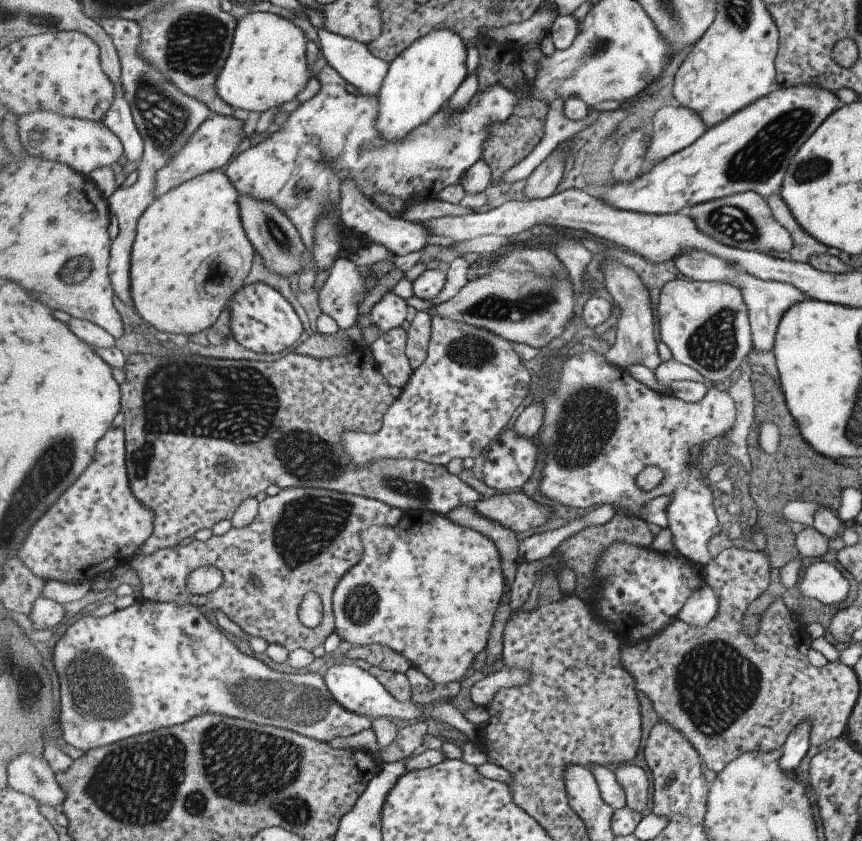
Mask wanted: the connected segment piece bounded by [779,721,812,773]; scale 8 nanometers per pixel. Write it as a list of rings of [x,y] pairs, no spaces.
[[[802,721],[788,735],[787,741],[781,746],[780,770],[794,772],[808,750],[811,721]]]

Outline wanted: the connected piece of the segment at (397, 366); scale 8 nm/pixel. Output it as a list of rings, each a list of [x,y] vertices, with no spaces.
[[[397,327],[380,334],[378,340],[370,347],[375,364],[389,384],[401,390],[405,389],[415,372],[405,354],[405,348],[407,348],[405,328]]]

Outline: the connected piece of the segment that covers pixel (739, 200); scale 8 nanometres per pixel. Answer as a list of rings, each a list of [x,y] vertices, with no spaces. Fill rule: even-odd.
[[[752,191],[708,201],[695,206],[686,213],[692,220],[695,220],[700,231],[728,246],[743,251],[754,251],[763,255],[767,255],[768,252],[790,253],[793,245],[789,232],[772,218],[766,200]]]

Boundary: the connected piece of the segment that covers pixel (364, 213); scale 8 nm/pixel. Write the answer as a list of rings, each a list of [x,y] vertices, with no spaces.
[[[347,180],[342,187],[342,202],[340,205],[342,210],[341,219],[344,224],[349,228],[359,233],[359,236],[364,236],[370,242],[382,244],[391,254],[395,256],[407,256],[412,252],[417,252],[426,247],[432,232],[423,223],[420,222],[407,222],[400,216],[391,218],[389,214],[375,202],[364,196],[360,187],[354,182]]]

